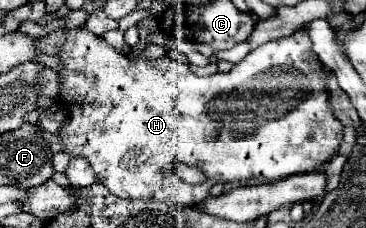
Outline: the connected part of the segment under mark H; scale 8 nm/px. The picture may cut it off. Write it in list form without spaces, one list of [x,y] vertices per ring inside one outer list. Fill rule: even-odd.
[[[86,28],[68,30],[66,40],[62,44],[62,50],[56,54],[56,58],[64,66],[58,72],[58,82],[60,82],[58,98],[60,98],[60,102],[62,102],[64,110],[66,110],[66,122],[58,130],[58,136],[60,136],[62,144],[64,144],[64,152],[68,152],[70,156],[84,156],[90,162],[92,170],[96,172],[98,180],[108,188],[110,194],[114,194],[118,198],[128,198],[128,200],[154,198],[154,200],[170,202],[170,204],[176,204],[176,206],[196,206],[196,204],[200,204],[208,196],[208,192],[210,192],[210,188],[214,184],[238,182],[238,180],[246,180],[246,178],[278,180],[278,178],[286,178],[286,176],[292,176],[292,174],[314,172],[318,166],[324,164],[324,160],[332,158],[338,152],[338,146],[342,142],[344,126],[334,118],[334,114],[332,114],[332,110],[328,106],[326,88],[324,88],[326,78],[332,72],[312,54],[310,38],[302,30],[298,30],[298,32],[294,32],[294,34],[286,36],[286,38],[280,38],[280,40],[272,40],[272,42],[252,50],[242,62],[234,64],[234,68],[230,72],[226,72],[226,74],[216,72],[214,76],[208,76],[208,78],[200,78],[200,76],[192,74],[188,64],[182,64],[182,62],[178,62],[174,58],[168,58],[168,56],[156,58],[156,60],[148,60],[148,58],[142,58],[142,56],[134,58],[134,56],[128,56],[128,54],[116,52],[104,38],[98,38],[92,32],[86,32]]]

